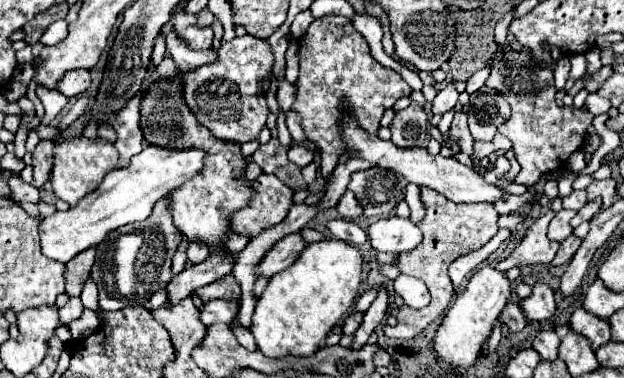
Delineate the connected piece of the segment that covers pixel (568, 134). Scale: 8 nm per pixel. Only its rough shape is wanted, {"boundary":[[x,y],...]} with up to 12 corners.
{"boundary":[[497,47],[485,85],[531,187],[567,164],[593,121],[559,107],[551,65]]}

